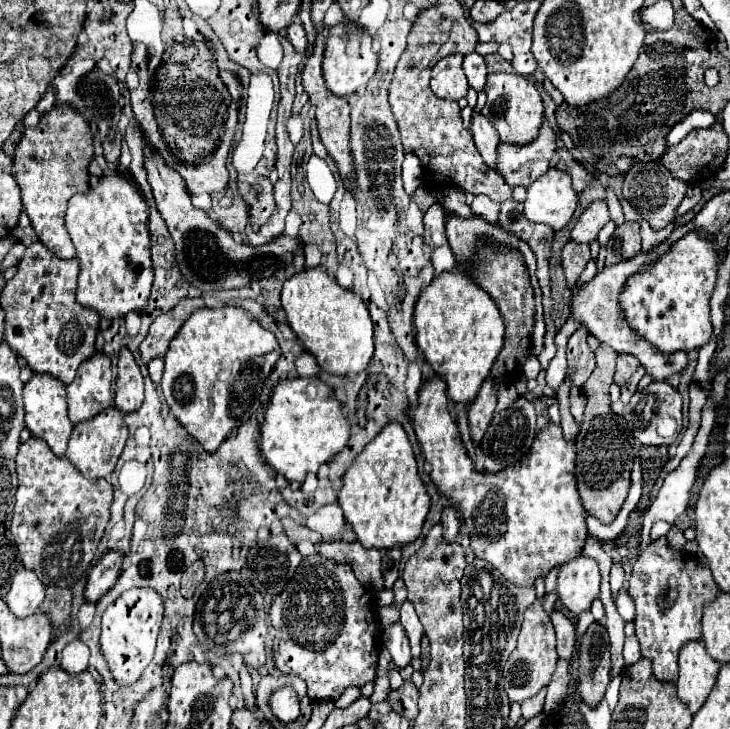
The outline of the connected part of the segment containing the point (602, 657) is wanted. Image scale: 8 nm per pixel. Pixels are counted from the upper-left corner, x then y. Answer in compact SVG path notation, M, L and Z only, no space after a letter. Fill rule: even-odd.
M599 623L589 625L579 645L579 693L589 707L595 707L605 695L611 673L609 649L607 629Z

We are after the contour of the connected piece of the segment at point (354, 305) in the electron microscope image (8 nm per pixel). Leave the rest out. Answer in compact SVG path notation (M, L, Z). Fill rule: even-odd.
M323 267L305 269L283 283L281 291L283 311L289 327L295 331L305 351L309 351L321 371L329 375L357 375L365 371L373 357L373 323L361 297L339 287Z

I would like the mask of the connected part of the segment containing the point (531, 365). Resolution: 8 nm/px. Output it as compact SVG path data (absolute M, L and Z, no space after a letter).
M531 353L531 355L527 357L525 365L523 365L523 375L525 375L527 379L537 379L539 371L541 371L541 365L539 365L539 361L535 359L535 355Z

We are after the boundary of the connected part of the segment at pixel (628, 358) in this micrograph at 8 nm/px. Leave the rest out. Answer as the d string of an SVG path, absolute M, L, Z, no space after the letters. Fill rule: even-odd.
M621 353L617 357L617 373L615 373L615 383L617 385L625 385L627 379L639 369L639 361L633 357L633 355L627 355L627 353Z

